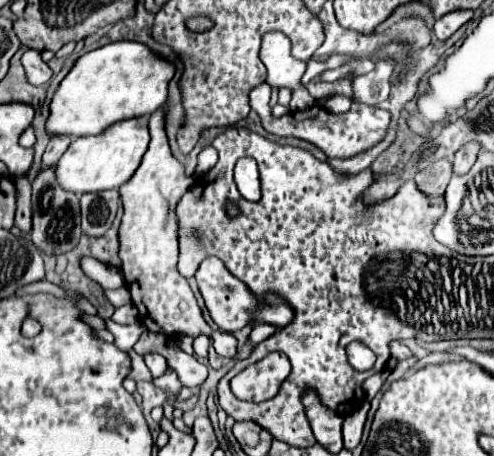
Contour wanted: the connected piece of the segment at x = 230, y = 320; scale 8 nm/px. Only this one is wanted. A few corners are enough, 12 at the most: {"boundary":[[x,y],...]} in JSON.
{"boundary":[[214,256],[196,272],[212,320],[224,332],[252,322],[288,324],[290,306],[260,302]]}

